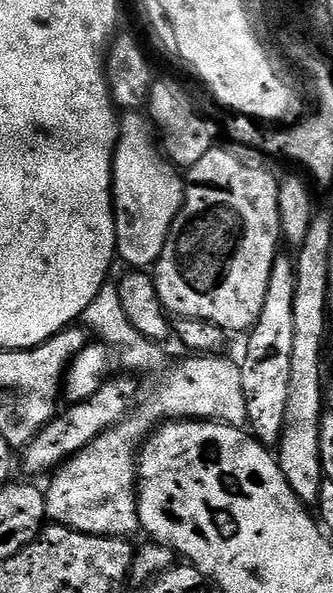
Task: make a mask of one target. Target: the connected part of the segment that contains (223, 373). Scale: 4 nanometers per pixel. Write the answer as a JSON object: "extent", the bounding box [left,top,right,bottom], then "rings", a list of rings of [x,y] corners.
{"extent":[44,354,248,537],"rings":[[[219,354],[206,355],[203,357],[184,357],[177,367],[172,367],[164,375],[164,380],[153,389],[148,395],[148,400],[144,404],[141,402],[139,406],[135,408],[131,413],[124,418],[124,420],[116,426],[110,428],[108,431],[103,431],[103,433],[96,439],[90,441],[88,445],[83,447],[76,455],[72,456],[67,463],[63,464],[55,472],[53,481],[49,487],[46,487],[46,494],[44,497],[44,504],[48,510],[47,518],[51,520],[53,524],[59,525],[61,527],[69,527],[75,531],[81,531],[87,535],[114,535],[117,537],[132,537],[135,531],[139,532],[141,530],[140,525],[140,514],[136,508],[136,500],[138,498],[138,452],[145,439],[156,430],[157,426],[163,424],[165,421],[215,421],[218,423],[228,423],[232,427],[243,428],[248,422],[246,417],[246,393],[242,393],[242,373],[240,372],[240,364],[234,358],[232,359],[220,359]]]}

